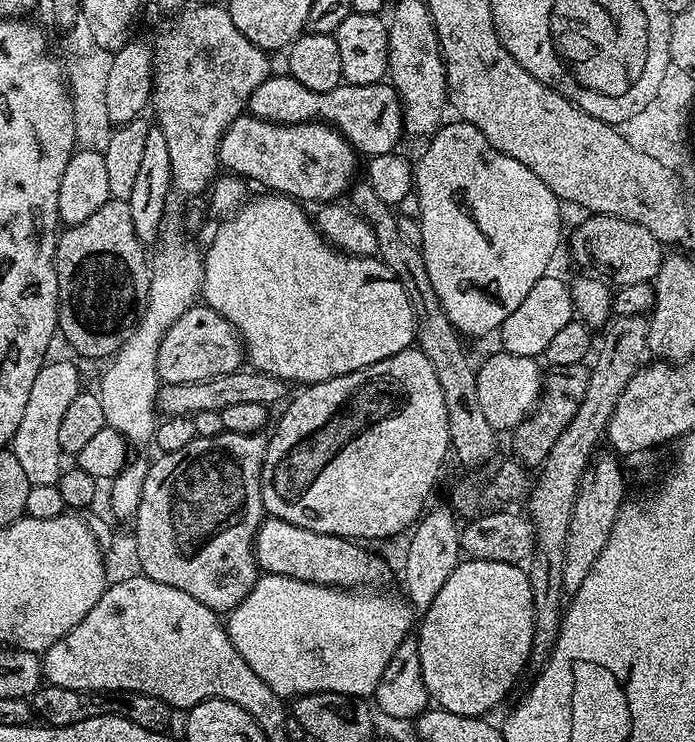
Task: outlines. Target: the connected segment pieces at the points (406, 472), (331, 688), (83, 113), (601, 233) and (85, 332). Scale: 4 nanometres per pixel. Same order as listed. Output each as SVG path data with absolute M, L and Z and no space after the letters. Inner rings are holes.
M413 346L402 350L398 354L394 354L390 358L386 358L382 362L374 362L370 366L366 366L362 370L354 370L350 374L342 374L338 378L330 378L326 382L318 382L317 384L310 384L299 389L300 392L292 401L287 401L288 409L280 416L280 421L271 429L268 436L268 449L264 455L264 465L262 466L262 474L260 475L260 485L262 486L262 502L264 503L264 510L268 516L277 516L286 522L290 522L294 526L302 526L306 530L314 530L318 534L330 534L331 536L342 536L345 540L353 542L368 542L364 540L384 540L387 536L396 536L399 532L407 533L409 529L415 525L416 521L420 519L422 513L425 511L426 505L424 503L428 500L428 495L432 492L432 487L436 484L436 479L440 476L440 471L444 468L444 459L447 458L448 452L450 456L450 441L448 439L448 419L446 418L446 398L442 394L442 386L438 386L438 374L434 374L434 366L430 366L430 358L426 358L426 354L420 352L419 347Z
M264 574L257 579L256 585L250 590L250 594L246 594L244 601L237 608L227 613L228 637L230 642L234 642L238 654L242 654L242 658L246 658L246 666L250 666L250 670L254 670L254 674L258 674L258 678L262 678L262 682L266 682L266 686L270 686L270 690L274 690L274 694L285 698L295 698L305 696L311 692L333 692L334 694L342 694L353 698L368 698L375 693L379 679L382 678L383 671L389 665L390 658L394 657L394 652L399 644L410 636L408 620L404 617L407 612L410 612L409 601L399 595L397 595L398 597L379 596L376 592L379 591L345 590L326 584L311 584L309 580L295 580L289 576Z
M84 15L76 17L66 36L74 48L74 62L67 67L68 84L72 94L72 113L74 114L75 140L78 150L104 152L112 137L113 125L109 122L106 107L106 83L112 65L112 52L98 46L91 33L90 22Z
M592 214L587 218L589 220L582 221L572 232L572 260L580 270L591 269L588 267L593 264L601 277L617 280L615 283L620 286L655 281L666 252L646 226L638 226L617 216Z
M109 198L86 221L64 231L57 237L55 256L60 299L59 331L78 355L111 358L129 343L128 335L131 337L135 333L136 323L148 304L152 265L145 254L145 245L137 236L127 200Z

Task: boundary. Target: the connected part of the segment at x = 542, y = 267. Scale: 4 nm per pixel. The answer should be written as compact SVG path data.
M455 123L437 128L427 141L428 149L414 164L414 201L420 207L418 247L426 258L426 274L430 274L446 318L465 337L484 336L500 329L522 298L530 294L534 282L549 275L548 267L560 244L562 204L534 170L526 170L518 158L502 154L478 126Z

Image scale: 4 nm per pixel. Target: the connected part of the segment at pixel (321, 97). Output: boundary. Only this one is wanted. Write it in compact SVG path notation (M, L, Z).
M281 74L269 75L258 90L248 99L247 111L256 116L259 120L268 120L271 124L310 124L313 122L330 122L331 127L340 132L356 149L357 153L371 158L378 154L397 151L396 143L404 136L404 107L400 101L400 96L391 83L381 82L370 86L354 86L341 82L334 90L329 92L319 92L318 90L306 90L302 82L298 82L294 77Z

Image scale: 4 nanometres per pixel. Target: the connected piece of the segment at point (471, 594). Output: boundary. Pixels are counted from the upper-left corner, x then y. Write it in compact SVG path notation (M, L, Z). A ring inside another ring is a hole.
M465 559L454 570L454 574L450 574L450 578L446 578L446 583L442 586L442 590L438 590L438 594L434 594L434 602L430 602L430 606L422 614L421 620L424 621L420 624L420 634L415 637L415 640L418 652L421 655L422 678L425 679L429 697L450 714L487 717L491 708L498 707L511 694L512 687L516 684L516 679L524 672L524 667L529 667L532 658L534 630L536 629L534 626L534 594L530 594L530 578L527 571L519 564Z

